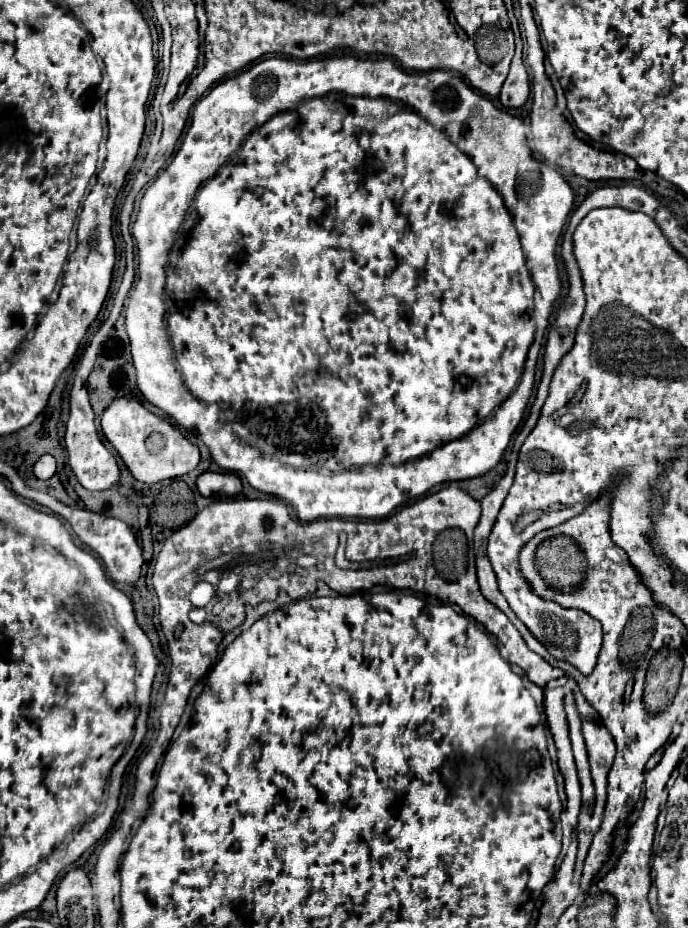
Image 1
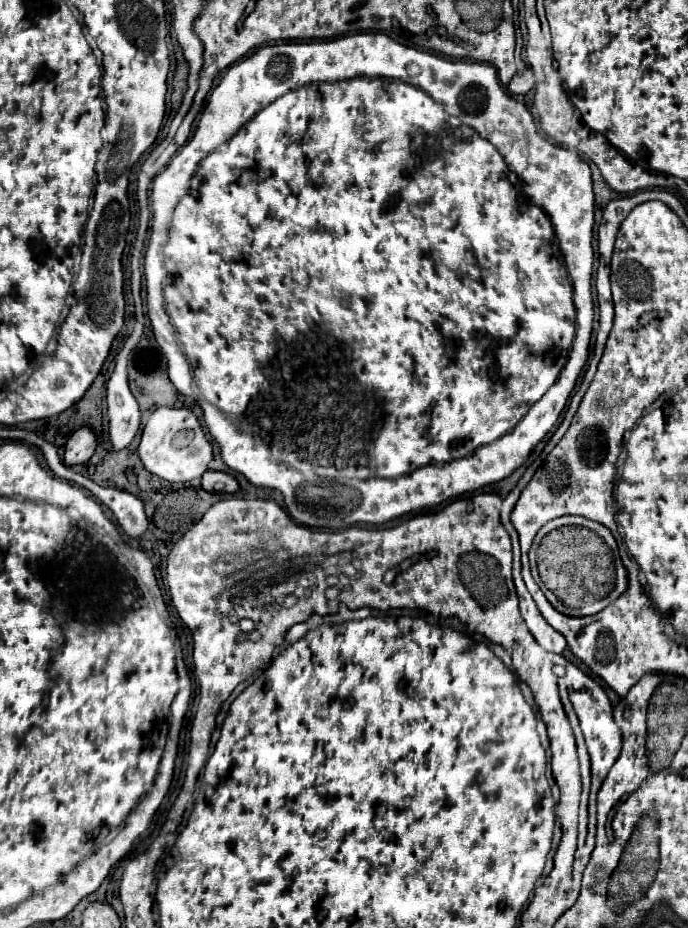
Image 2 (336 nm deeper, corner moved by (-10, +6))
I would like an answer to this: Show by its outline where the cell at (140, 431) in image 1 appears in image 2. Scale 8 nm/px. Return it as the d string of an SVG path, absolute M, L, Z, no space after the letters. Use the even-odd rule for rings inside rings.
M157 408L143 424L141 442L137 454L151 474L167 482L189 482L201 478L211 460L211 444L205 438L197 416L191 410L177 408ZM181 432L181 436L177 436Z

